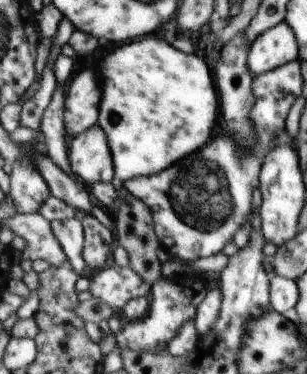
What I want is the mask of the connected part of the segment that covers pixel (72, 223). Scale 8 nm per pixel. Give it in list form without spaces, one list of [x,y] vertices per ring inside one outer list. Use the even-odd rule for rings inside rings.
[[[73,217],[63,222],[53,221],[50,223],[50,227],[66,254],[69,265],[80,277],[83,276],[87,265],[82,255],[84,228],[80,217]]]

